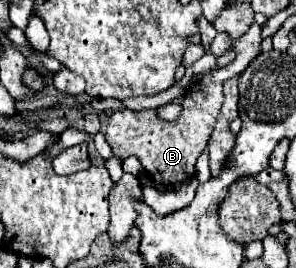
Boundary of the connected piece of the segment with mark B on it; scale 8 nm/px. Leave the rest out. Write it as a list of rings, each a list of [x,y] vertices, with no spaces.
[[[211,70],[193,76],[191,82],[195,86],[185,86],[183,96],[173,100],[181,106],[181,114],[171,122],[157,118],[155,110],[113,110],[113,114],[109,116],[105,140],[113,148],[115,156],[119,160],[125,160],[129,156],[139,158],[143,170],[157,186],[169,186],[193,178],[195,162],[209,142],[211,130],[215,128],[215,118],[223,104],[223,84],[215,84],[211,80]]]

